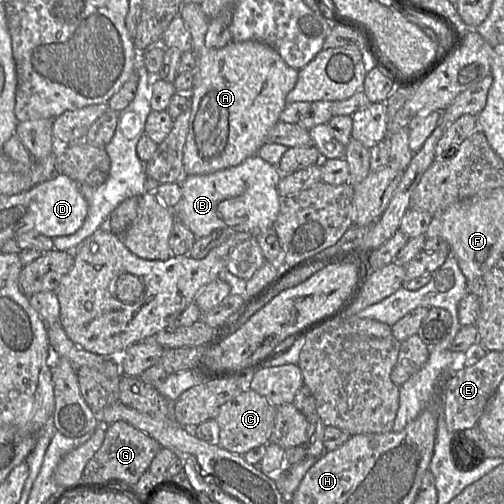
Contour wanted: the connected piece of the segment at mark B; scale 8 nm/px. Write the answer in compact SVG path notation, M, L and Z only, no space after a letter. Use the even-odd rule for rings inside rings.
M258 155L246 158L236 166L205 175L184 175L180 180L182 198L174 206L176 220L182 222L196 238L205 237L220 228L246 232L252 236L273 228L281 197L277 185L282 173Z

